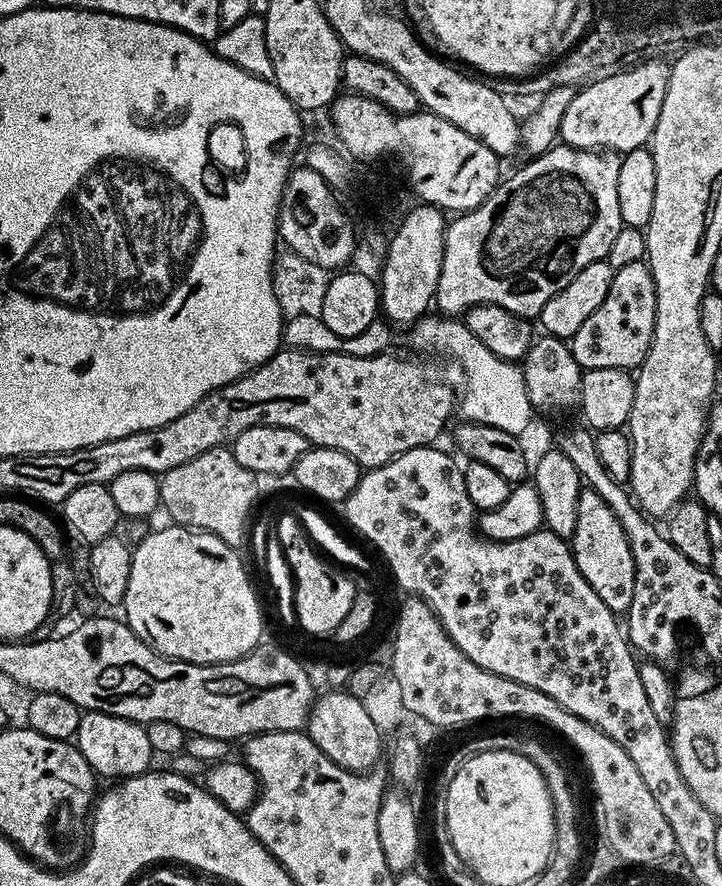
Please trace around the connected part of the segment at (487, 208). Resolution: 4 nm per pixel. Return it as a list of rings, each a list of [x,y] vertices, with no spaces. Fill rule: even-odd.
[[[560,142],[540,155],[533,155],[528,160],[530,161],[529,164],[522,165],[513,176],[505,175],[496,189],[490,193],[481,205],[478,205],[472,211],[457,215],[453,219],[456,221],[453,222],[452,220],[447,225],[447,232],[444,235],[445,248],[444,257],[442,258],[441,277],[438,280],[434,301],[435,307],[440,307],[441,309],[437,309],[444,314],[460,314],[467,309],[473,308],[476,304],[493,304],[494,306],[502,306],[521,318],[539,317],[542,306],[546,306],[546,302],[550,302],[550,298],[554,298],[554,294],[558,294],[558,290],[562,290],[562,286],[567,286],[574,279],[574,274],[578,274],[578,270],[586,270],[586,266],[590,266],[590,262],[607,260],[610,254],[610,245],[618,235],[618,230],[625,227],[622,222],[622,210],[618,210],[620,158],[621,153],[611,150],[572,148],[568,144]]]

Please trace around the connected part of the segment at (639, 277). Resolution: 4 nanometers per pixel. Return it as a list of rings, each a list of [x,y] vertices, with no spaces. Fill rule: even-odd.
[[[644,260],[630,262],[628,266],[616,269],[614,278],[610,282],[610,291],[606,294],[606,299],[602,301],[602,306],[598,306],[598,310],[594,310],[594,314],[590,314],[590,318],[586,318],[586,322],[582,322],[578,332],[572,336],[570,341],[572,354],[581,369],[584,370],[589,368],[594,370],[606,370],[607,368],[639,369],[646,354],[652,348],[655,321],[656,287],[652,272]]]

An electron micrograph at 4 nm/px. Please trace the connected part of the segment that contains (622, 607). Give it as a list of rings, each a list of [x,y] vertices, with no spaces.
[[[585,487],[580,493],[576,531],[570,537],[570,547],[582,578],[594,586],[594,594],[598,594],[612,612],[627,613],[630,598],[634,598],[634,554],[630,554],[630,542],[626,542],[626,534],[622,534],[622,526],[618,518],[614,518],[614,510],[598,498],[593,488]]]

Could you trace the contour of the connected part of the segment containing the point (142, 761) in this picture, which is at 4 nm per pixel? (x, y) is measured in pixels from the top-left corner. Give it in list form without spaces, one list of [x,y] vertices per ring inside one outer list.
[[[84,712],[81,715],[74,743],[80,749],[82,758],[86,758],[86,762],[100,778],[142,776],[148,771],[153,752],[145,725],[101,712]]]

